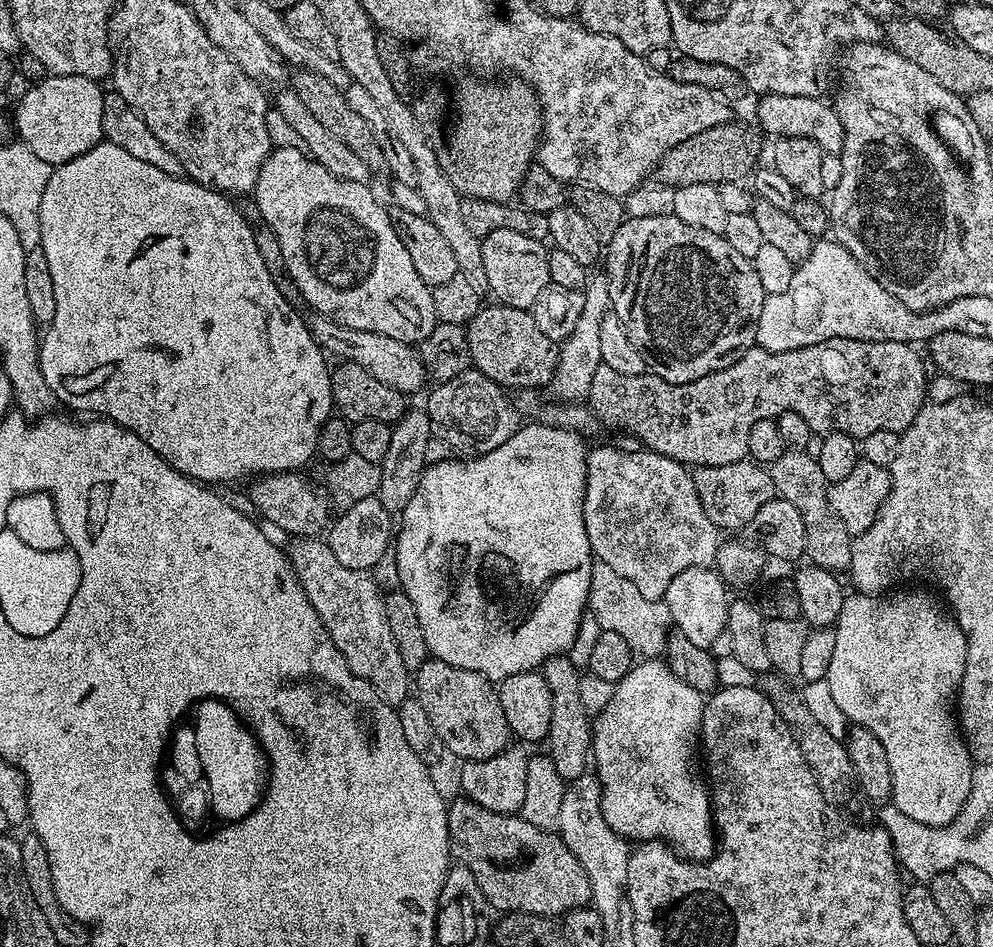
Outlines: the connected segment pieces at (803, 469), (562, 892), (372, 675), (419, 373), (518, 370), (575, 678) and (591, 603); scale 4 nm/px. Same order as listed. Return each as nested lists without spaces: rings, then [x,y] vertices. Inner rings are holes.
[[[787,449],[781,458],[769,467],[771,480],[775,484],[777,495],[793,503],[802,517],[806,531],[805,557],[809,563],[819,568],[830,569],[835,572],[845,571],[852,553],[852,534],[846,526],[839,522],[828,500],[828,482],[818,466],[815,455],[803,449]]]
[[[467,798],[459,799],[448,804],[450,852],[474,874],[478,890],[482,890],[489,909],[496,911],[497,908],[497,913],[500,914],[529,912],[531,916],[560,918],[576,908],[585,907],[591,901],[592,891],[587,874],[582,870],[578,858],[574,858],[566,842],[562,842],[555,831],[539,829],[524,821],[520,814],[507,816],[501,812],[486,810]]]
[[[296,538],[291,541],[286,559],[318,614],[336,649],[346,658],[350,670],[358,674],[382,698],[382,702],[399,706],[410,696],[410,670],[394,646],[394,634],[386,623],[384,596],[368,572],[350,570],[334,558],[334,550],[320,538]]]
[[[312,314],[307,317],[306,323],[310,334],[325,353],[332,352],[341,361],[362,366],[370,378],[378,378],[385,386],[396,388],[402,394],[416,392],[426,380],[426,369],[422,358],[413,345],[402,342],[398,338],[386,338],[386,334],[374,334],[370,330],[354,330],[350,326],[335,324],[328,316]]]
[[[499,302],[493,305],[493,308],[481,307],[480,313],[466,326],[471,367],[505,390],[551,385],[558,362],[557,341],[546,338],[546,334],[538,330],[531,311]]]
[[[567,655],[552,656],[544,661],[542,671],[546,678],[546,686],[550,686],[550,694],[554,702],[554,711],[550,713],[550,730],[546,741],[546,753],[554,762],[554,767],[565,782],[571,782],[585,775],[590,768],[592,751],[592,729],[590,714],[586,706],[582,706],[580,693],[581,673],[577,665]]]
[[[595,561],[592,566],[587,609],[598,622],[601,631],[621,635],[635,655],[647,659],[663,655],[673,625],[667,604],[663,599],[652,600],[639,594],[634,582],[615,573],[610,566],[600,561]]]

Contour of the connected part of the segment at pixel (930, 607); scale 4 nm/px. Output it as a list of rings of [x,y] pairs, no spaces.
[[[896,590],[891,594],[845,595],[840,617],[837,618],[834,625],[837,642],[834,646],[834,656],[830,661],[826,679],[834,703],[838,705],[838,710],[842,710],[842,714],[846,714],[846,718],[853,725],[870,729],[878,738],[878,742],[882,742],[882,746],[886,746],[886,758],[890,762],[890,778],[892,779],[891,803],[896,805],[899,812],[906,814],[906,818],[910,818],[914,822],[922,822],[931,828],[946,828],[956,819],[956,815],[962,810],[962,806],[970,794],[974,771],[974,761],[958,727],[958,712],[954,707],[954,701],[960,691],[962,674],[968,668],[968,643],[966,642],[966,634],[962,634],[955,616],[935,595],[932,597],[927,596],[924,592],[900,591],[904,590]]]

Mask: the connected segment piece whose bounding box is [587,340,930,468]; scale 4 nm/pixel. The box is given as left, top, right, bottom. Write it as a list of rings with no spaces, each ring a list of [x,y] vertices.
[[[827,340],[825,344],[773,355],[772,376],[740,376],[739,367],[733,366],[726,375],[698,378],[689,384],[667,384],[651,374],[618,374],[618,370],[610,370],[610,366],[601,362],[594,382],[590,382],[587,403],[606,423],[633,432],[649,452],[657,452],[685,466],[726,466],[748,456],[748,439],[754,422],[775,420],[784,412],[806,418],[806,426],[810,426],[813,434],[841,432],[863,438],[874,434],[874,430],[905,432],[924,407],[930,383],[925,357],[921,353],[920,357],[916,350],[913,345],[902,342],[873,344],[862,340]]]

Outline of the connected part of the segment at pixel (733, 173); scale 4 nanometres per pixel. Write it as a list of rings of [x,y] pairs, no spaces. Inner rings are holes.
[[[735,122],[719,124],[710,130],[702,130],[702,134],[686,138],[686,142],[674,146],[660,159],[654,169],[655,179],[674,189],[695,184],[719,186],[724,183],[739,184],[747,181],[761,163],[761,133],[751,123],[749,124],[735,124]]]

